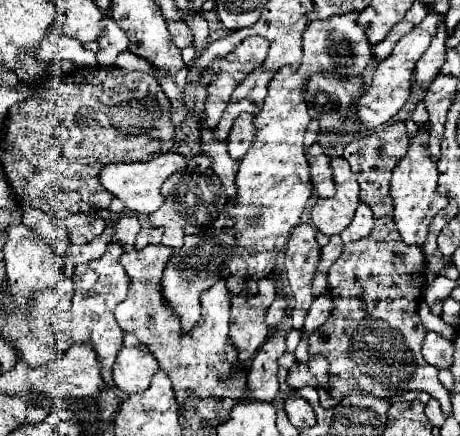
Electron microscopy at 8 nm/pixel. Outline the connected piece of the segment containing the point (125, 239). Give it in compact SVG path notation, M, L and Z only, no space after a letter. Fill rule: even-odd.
M121 215L117 219L117 231L113 235L113 241L119 241L125 249L125 253L135 251L135 237L141 231L141 223L133 215Z

